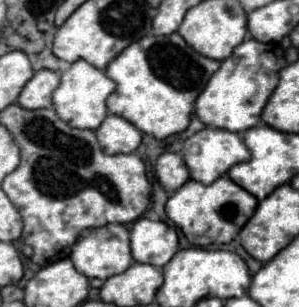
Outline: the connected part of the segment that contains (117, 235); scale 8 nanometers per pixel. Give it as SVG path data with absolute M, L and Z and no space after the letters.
M108 224L102 228L86 228L78 236L78 240L70 252L70 260L74 262L74 268L78 268L78 272L82 272L88 278L106 280L114 274L124 272L134 262L132 252L130 252L130 234L128 234L126 226Z

